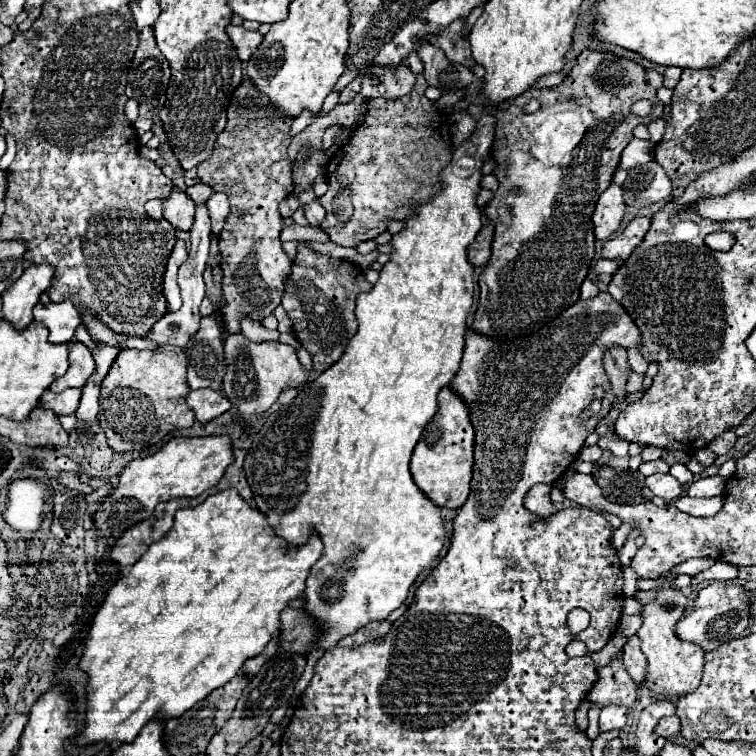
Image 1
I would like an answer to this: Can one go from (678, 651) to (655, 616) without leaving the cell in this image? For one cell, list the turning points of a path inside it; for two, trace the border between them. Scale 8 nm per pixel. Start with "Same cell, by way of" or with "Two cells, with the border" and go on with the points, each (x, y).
Same cell, by way of (664, 646)

